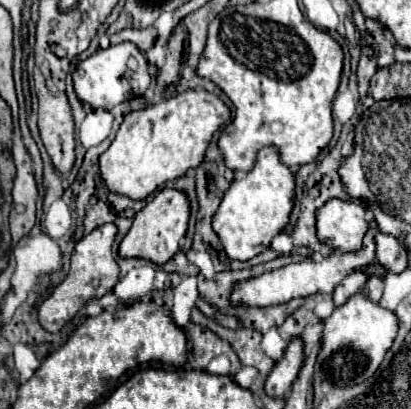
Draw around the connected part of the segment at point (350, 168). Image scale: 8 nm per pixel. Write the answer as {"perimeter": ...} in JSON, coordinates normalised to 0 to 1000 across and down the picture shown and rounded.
{"perimeter":[[[869,340],[864,374],[830,403],[825,428],[830,428],[835,457],[844,462],[844,472],[854,482],[869,482],[869,487],[878,487],[888,496],[912,496],[912,472],[903,467],[903,452],[893,443],[893,428],[888,428],[878,384],[883,384],[883,355]]]}

